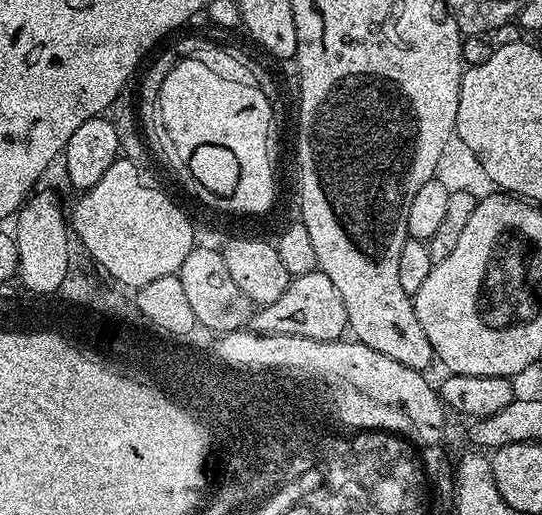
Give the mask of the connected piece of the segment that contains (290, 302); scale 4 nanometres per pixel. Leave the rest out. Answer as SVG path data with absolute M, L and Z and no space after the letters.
M320 271L292 278L287 291L283 291L275 303L260 306L251 318L252 332L266 335L278 333L316 341L342 340L346 336L348 324L347 311L339 291L335 291L335 283L331 283L331 279L327 279L327 275Z

